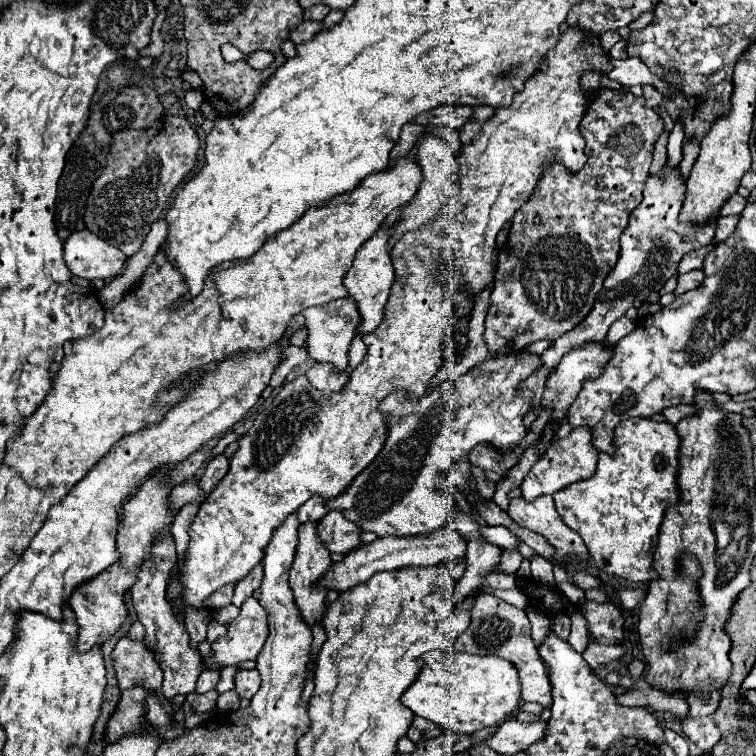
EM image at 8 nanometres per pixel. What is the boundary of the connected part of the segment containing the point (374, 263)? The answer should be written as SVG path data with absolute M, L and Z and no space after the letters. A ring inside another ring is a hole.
M393 226L377 228L375 234L357 250L353 266L349 268L345 276L345 286L349 290L349 296L355 298L357 308L361 312L361 328L359 332L373 332L385 318L385 306L391 296L391 288L395 284L395 268L391 262L391 252L389 252L389 238L391 238Z

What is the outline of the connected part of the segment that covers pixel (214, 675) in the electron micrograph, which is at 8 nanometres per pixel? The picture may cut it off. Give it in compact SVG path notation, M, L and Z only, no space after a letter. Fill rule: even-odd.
M203 670L201 676L199 676L199 680L197 680L197 688L195 688L195 692L197 692L197 694L209 692L209 690L213 690L213 688L217 686L217 682L219 682L219 672Z

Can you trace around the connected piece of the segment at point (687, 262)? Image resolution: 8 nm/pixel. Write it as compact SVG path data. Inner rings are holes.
M699 248L699 250L693 250L693 252L689 252L683 260L681 260L681 268L677 268L679 270L679 274L685 274L685 272L691 272L691 270L701 270L703 268L703 260L705 260L705 256L707 256L707 248Z

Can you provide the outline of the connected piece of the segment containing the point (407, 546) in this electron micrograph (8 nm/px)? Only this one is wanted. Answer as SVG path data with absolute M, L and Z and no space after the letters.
M443 526L431 534L417 534L417 536L383 536L377 538L375 542L363 544L351 552L347 552L345 560L331 564L329 570L323 574L321 578L321 588L325 590L337 590L337 592L347 592L351 588L355 588L361 582L367 582L373 574L383 572L383 570L399 570L405 566L433 566L439 562L461 562L463 554L467 550L467 544L461 536L457 536L457 532L453 532L453 528Z

